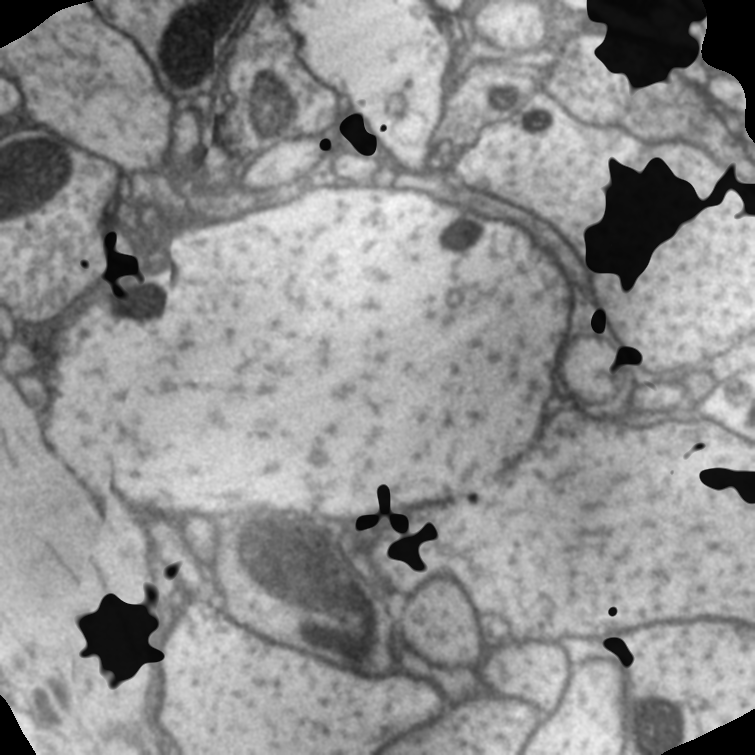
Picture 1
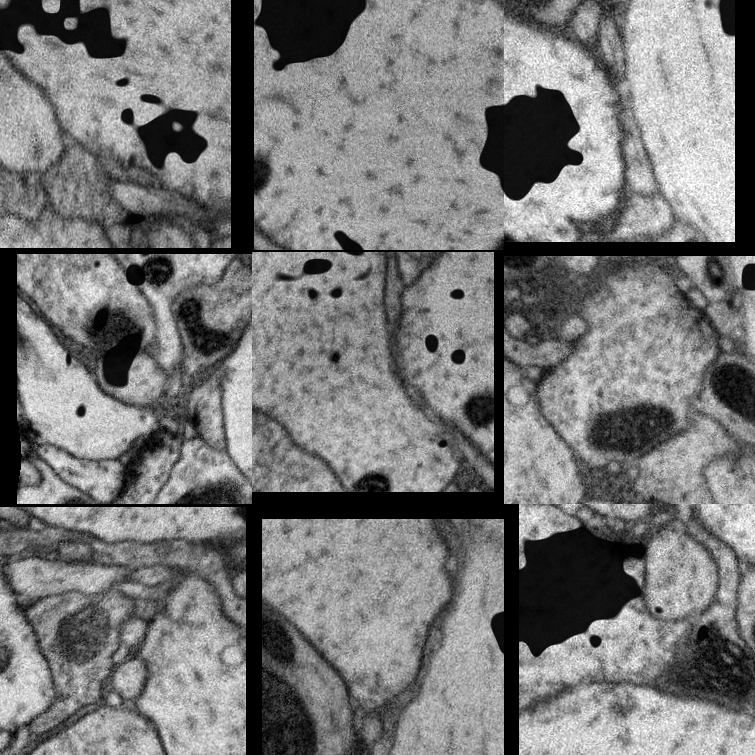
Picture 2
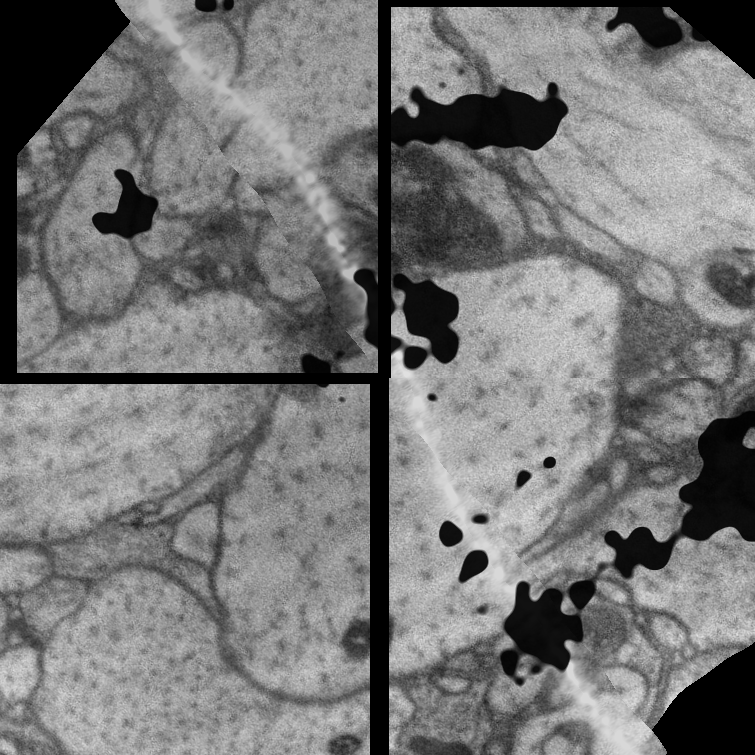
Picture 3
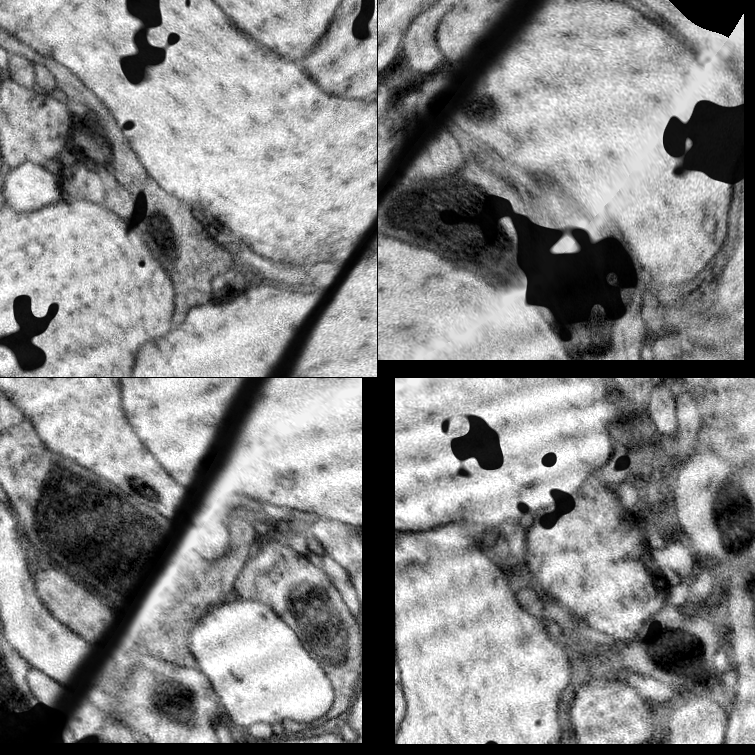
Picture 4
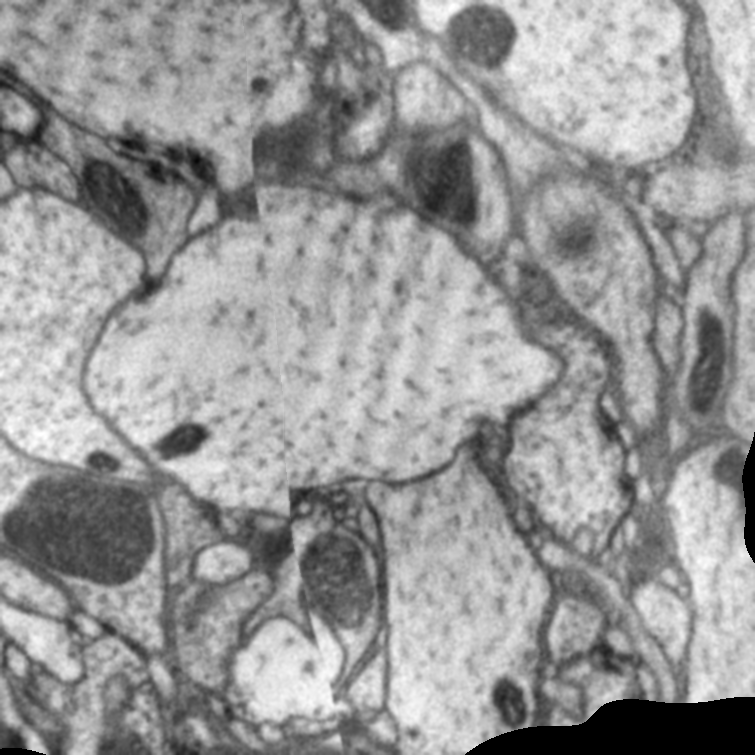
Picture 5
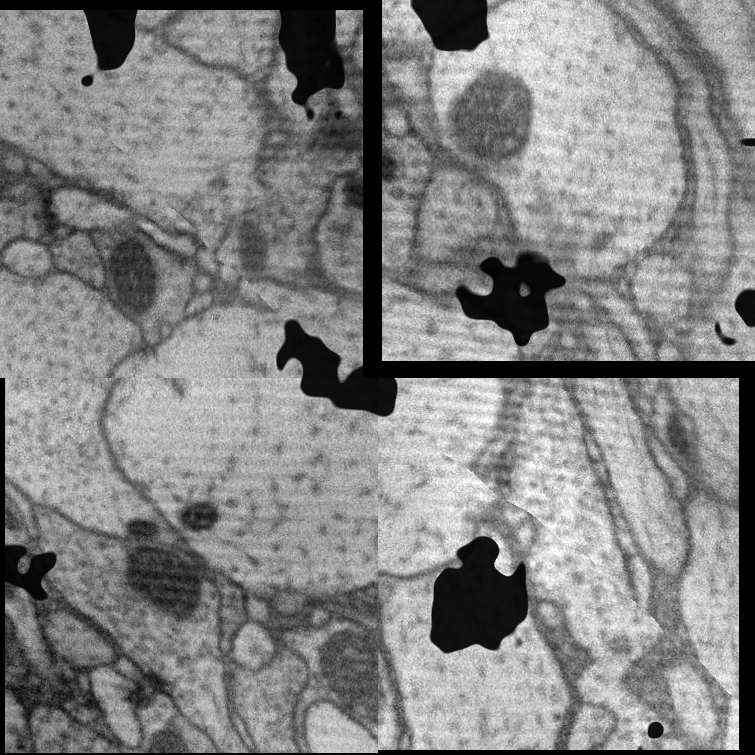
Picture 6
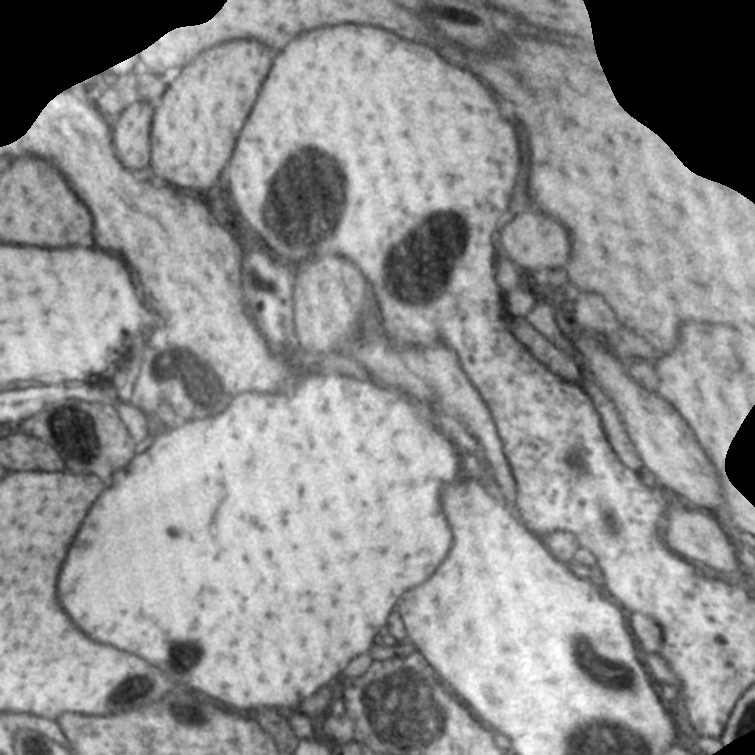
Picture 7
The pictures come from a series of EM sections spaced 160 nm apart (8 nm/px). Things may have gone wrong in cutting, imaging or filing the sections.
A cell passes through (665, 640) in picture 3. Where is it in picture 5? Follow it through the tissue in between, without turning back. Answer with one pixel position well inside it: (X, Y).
(368, 694)

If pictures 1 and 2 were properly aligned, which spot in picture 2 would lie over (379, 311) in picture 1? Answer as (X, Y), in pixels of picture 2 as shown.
(356, 141)

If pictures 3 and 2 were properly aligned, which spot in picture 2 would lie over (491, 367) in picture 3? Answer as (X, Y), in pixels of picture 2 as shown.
(479, 123)

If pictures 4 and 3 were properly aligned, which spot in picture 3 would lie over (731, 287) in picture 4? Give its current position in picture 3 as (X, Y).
(516, 75)

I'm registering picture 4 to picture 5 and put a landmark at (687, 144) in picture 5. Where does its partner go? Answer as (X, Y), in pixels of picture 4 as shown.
(697, 282)

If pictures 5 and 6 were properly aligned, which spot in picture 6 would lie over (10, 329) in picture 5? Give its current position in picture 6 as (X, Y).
(29, 383)

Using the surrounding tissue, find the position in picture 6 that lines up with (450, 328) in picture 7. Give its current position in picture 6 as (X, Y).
(551, 337)

